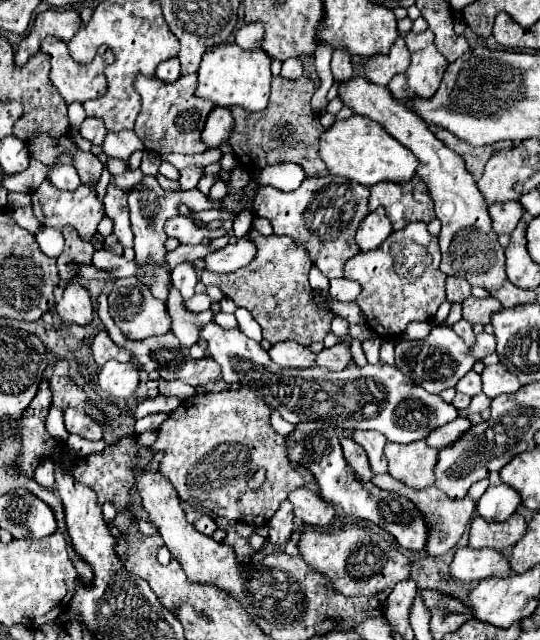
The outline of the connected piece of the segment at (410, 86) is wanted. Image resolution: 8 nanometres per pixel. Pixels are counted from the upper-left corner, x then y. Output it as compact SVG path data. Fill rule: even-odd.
M432 31L408 33L406 35L408 51L412 53L412 63L404 73L398 73L388 83L392 95L400 101L410 101L412 97L432 97L442 81L442 75L448 67L444 55L434 47Z

